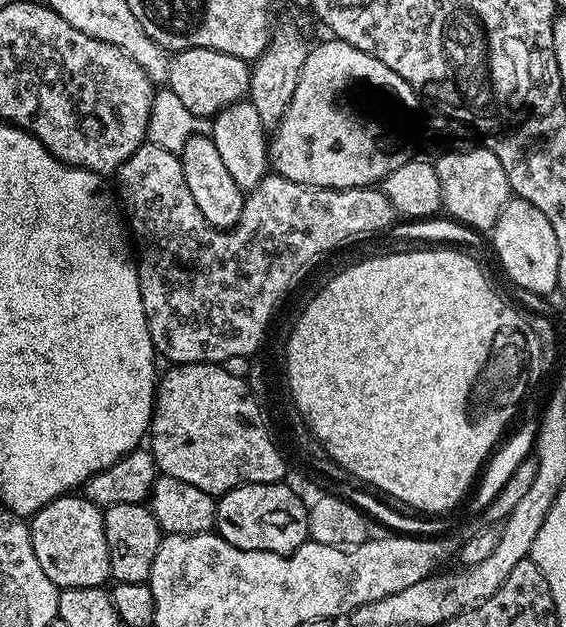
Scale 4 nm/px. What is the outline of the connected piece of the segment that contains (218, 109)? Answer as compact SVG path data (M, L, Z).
M189 47L178 51L176 56L169 68L169 84L173 87L170 89L191 114L202 118L216 117L248 93L251 68L246 61L210 48Z

